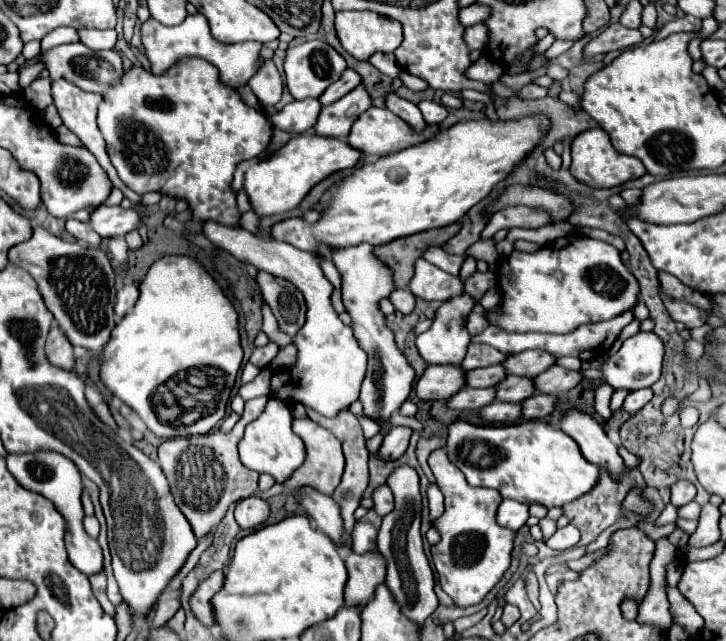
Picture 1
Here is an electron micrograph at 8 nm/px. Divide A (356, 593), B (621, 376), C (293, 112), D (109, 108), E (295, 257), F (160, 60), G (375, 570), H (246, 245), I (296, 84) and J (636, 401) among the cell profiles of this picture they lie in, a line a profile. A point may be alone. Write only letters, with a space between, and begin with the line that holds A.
A G
B
C
D
E H
F
I
J

